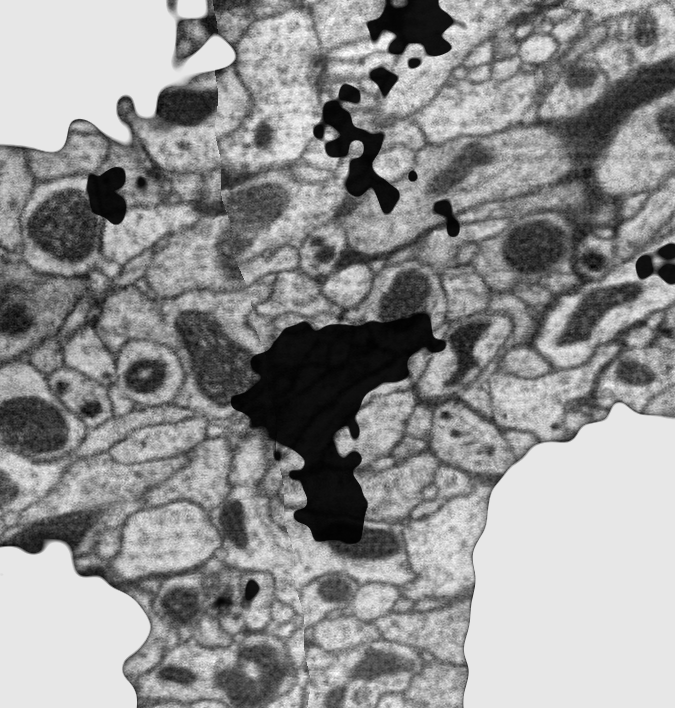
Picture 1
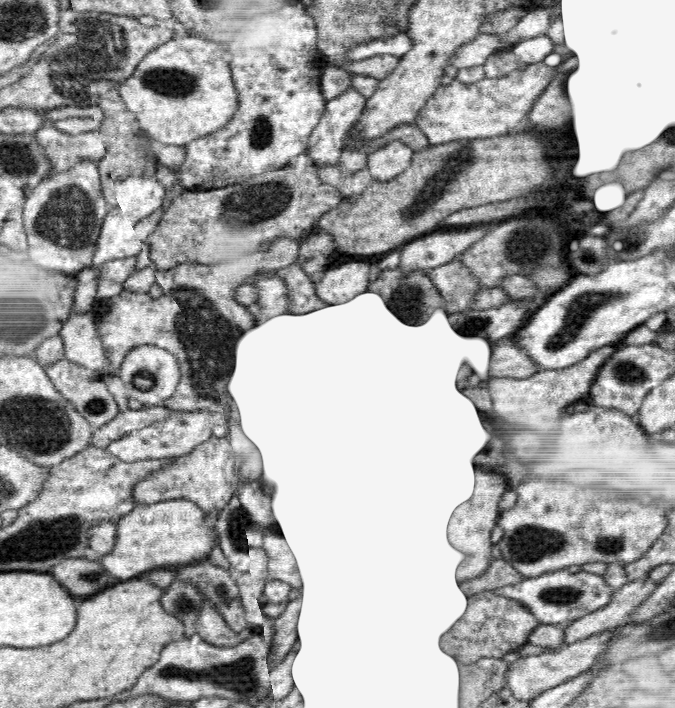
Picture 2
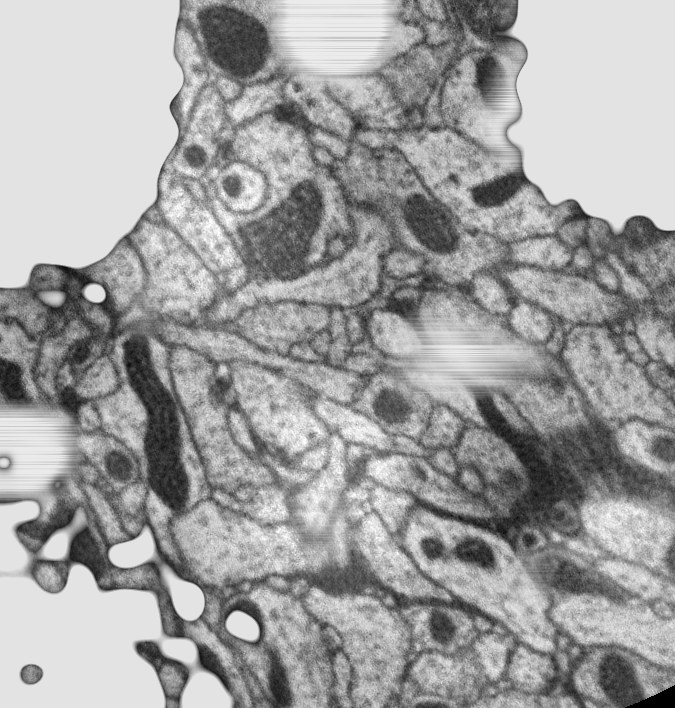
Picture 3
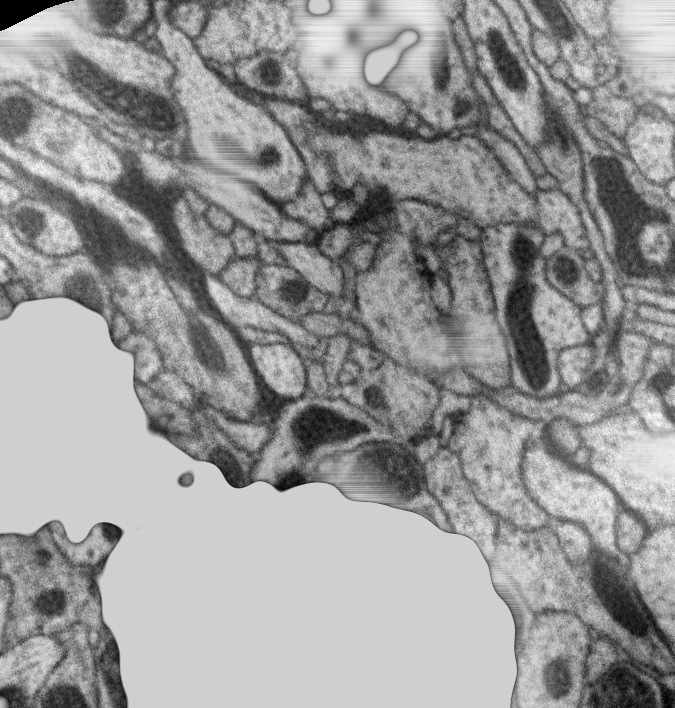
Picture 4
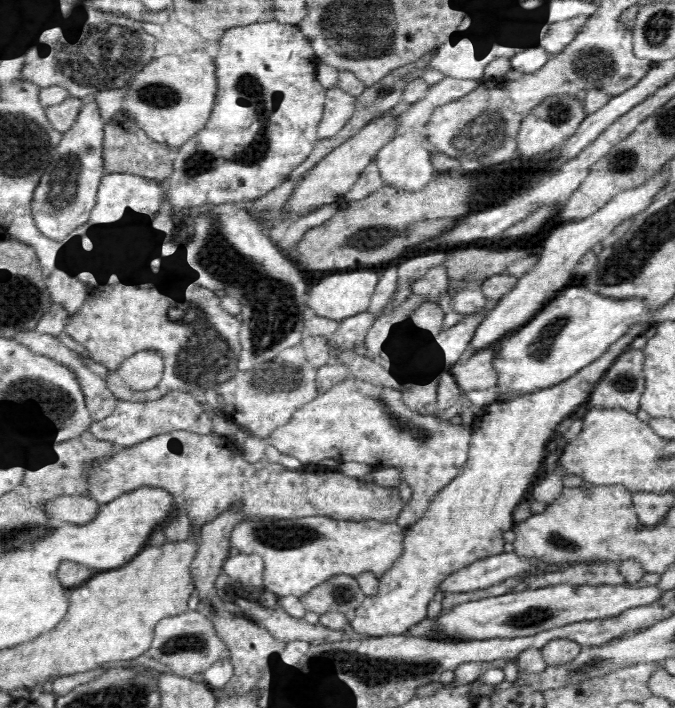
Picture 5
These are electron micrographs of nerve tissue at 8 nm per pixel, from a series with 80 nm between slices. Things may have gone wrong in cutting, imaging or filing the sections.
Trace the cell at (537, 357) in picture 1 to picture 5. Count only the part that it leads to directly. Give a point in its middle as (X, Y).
(475, 372)

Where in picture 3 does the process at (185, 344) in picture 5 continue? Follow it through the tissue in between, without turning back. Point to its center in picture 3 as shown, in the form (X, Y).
(305, 208)

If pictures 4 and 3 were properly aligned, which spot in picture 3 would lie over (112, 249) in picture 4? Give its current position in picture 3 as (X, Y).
(574, 430)

